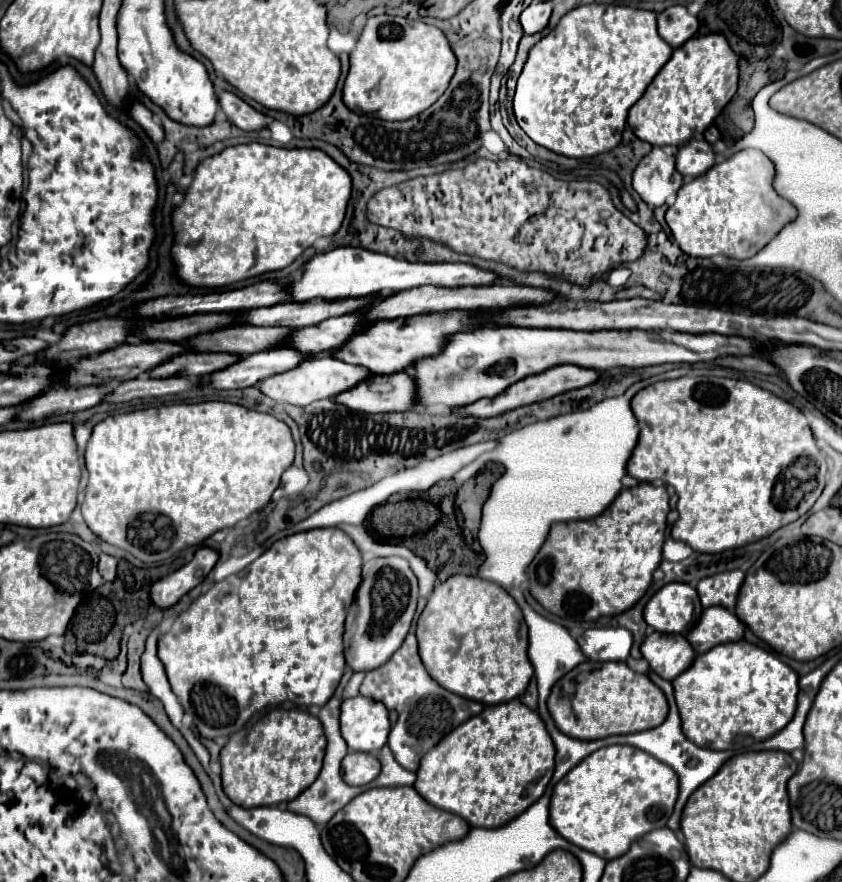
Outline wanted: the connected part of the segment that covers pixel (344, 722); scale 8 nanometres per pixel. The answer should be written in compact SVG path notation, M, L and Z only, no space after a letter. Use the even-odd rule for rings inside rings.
M365 696L343 700L341 704L341 736L349 750L379 752L389 736L387 708Z

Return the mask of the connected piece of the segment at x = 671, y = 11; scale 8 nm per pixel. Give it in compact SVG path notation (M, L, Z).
M669 6L657 14L657 32L673 48L687 42L699 28L695 16L687 12L685 6Z

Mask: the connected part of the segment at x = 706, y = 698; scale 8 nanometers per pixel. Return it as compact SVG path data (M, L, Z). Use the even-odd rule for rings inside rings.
M747 640L719 644L697 656L689 670L681 672L673 680L683 734L697 746L709 750L741 750L753 742L761 742L777 734L793 718L799 690L797 680L799 676L787 664L783 664L775 654L763 650L761 646L755 646Z

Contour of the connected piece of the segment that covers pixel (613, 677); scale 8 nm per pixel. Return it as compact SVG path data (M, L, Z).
M583 662L561 678L547 700L555 726L577 740L599 740L613 734L631 734L659 726L667 716L665 694L625 662Z

